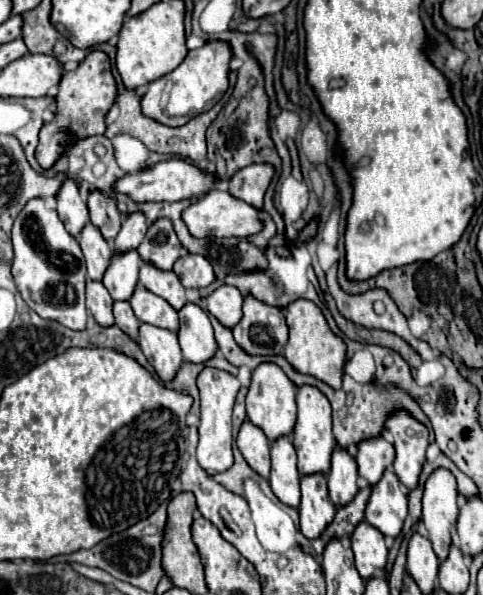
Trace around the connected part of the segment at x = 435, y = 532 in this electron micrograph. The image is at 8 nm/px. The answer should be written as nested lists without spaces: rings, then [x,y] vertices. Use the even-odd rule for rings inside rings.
[[[437,469],[425,483],[423,523],[439,561],[445,561],[451,547],[451,527],[459,515],[457,483],[447,469]]]

